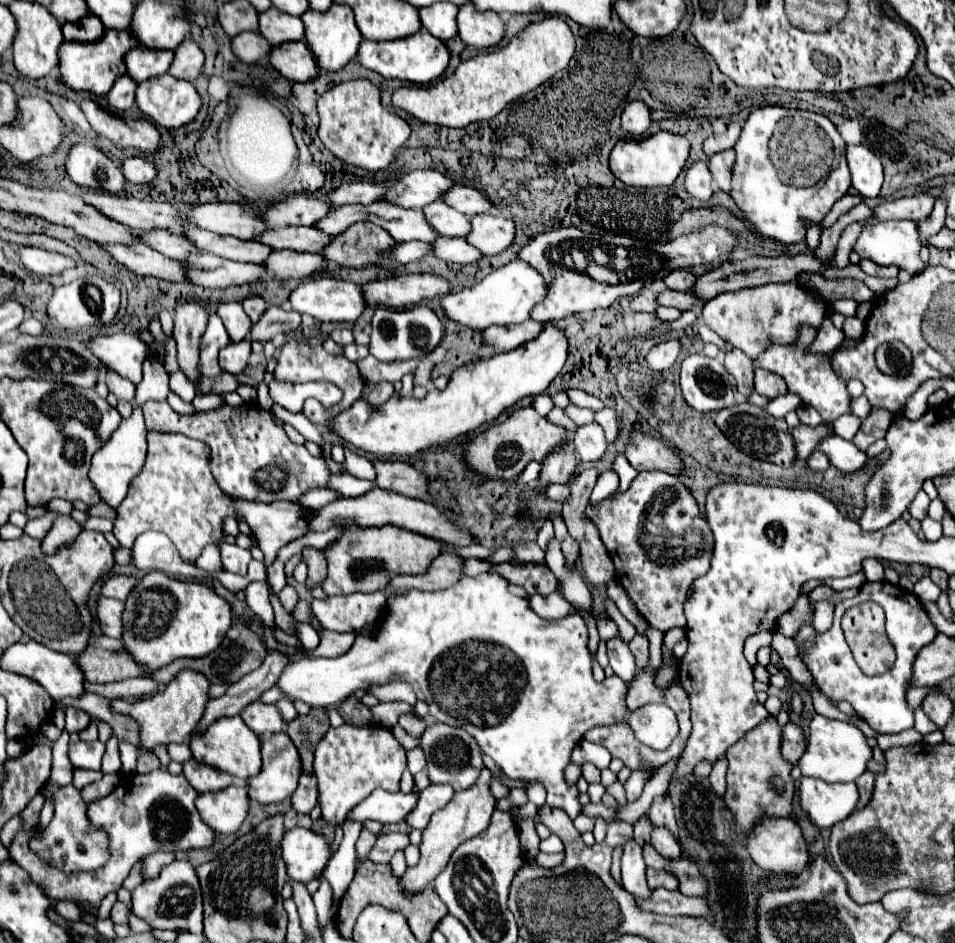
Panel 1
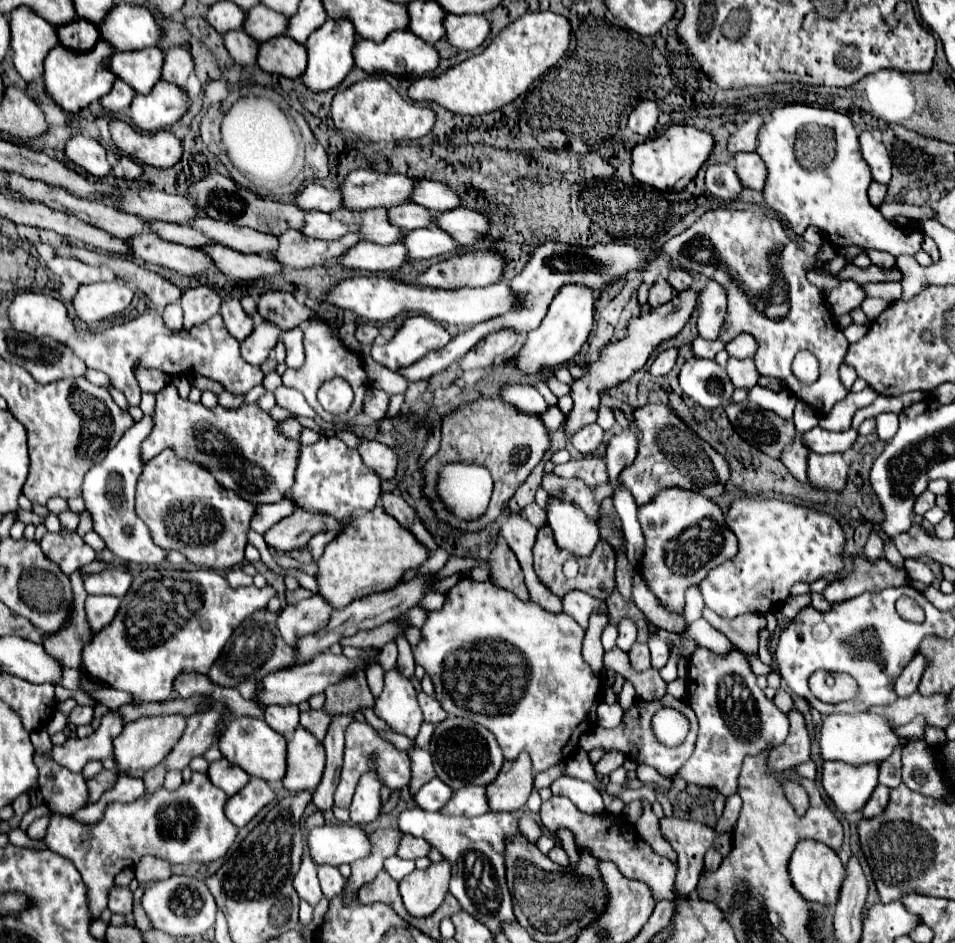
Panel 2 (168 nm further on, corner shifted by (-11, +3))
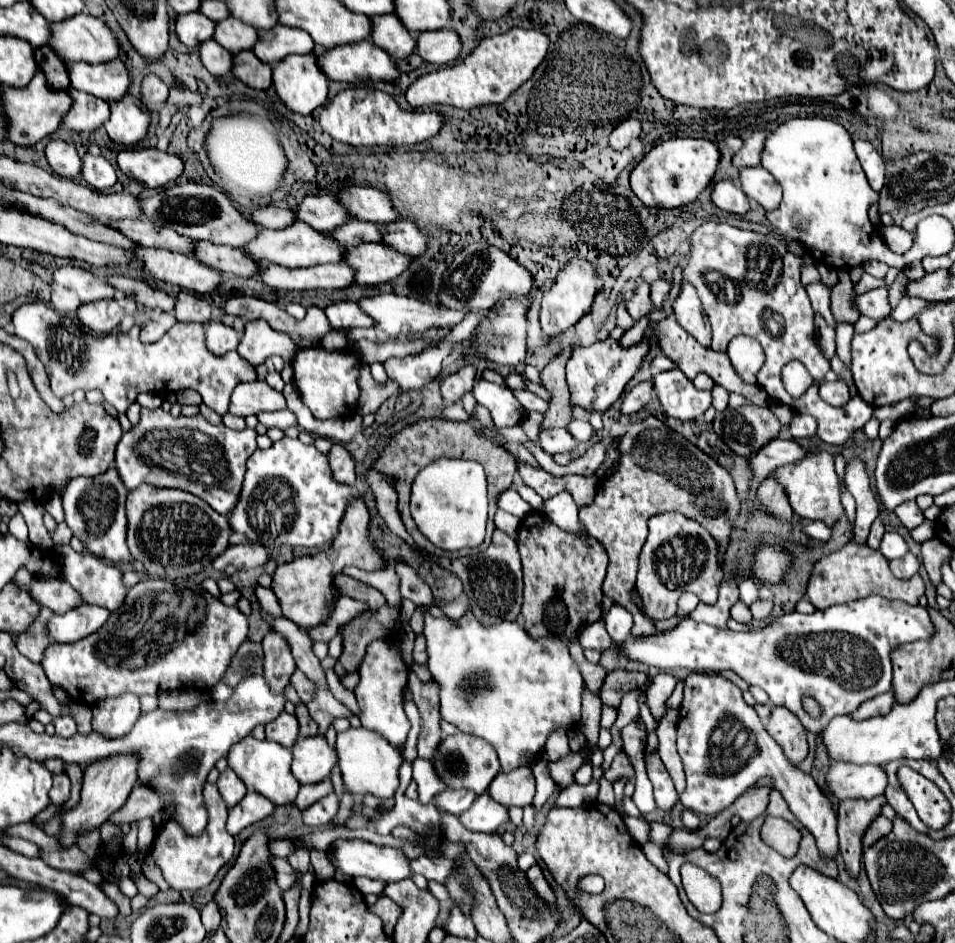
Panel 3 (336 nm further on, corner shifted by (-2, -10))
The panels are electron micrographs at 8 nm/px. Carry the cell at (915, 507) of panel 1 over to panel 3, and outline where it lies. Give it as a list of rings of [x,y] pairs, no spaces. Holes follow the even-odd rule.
[[[907,501],[907,503],[899,505],[899,507],[895,509],[895,513],[897,513],[899,521],[901,521],[909,531],[911,531],[911,529],[915,529],[917,525],[921,525],[921,523],[925,521],[923,511],[917,507],[917,503],[915,503],[915,501]]]

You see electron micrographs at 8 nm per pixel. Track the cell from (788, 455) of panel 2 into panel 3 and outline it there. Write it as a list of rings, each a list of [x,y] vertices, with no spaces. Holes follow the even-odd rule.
[[[767,477],[763,481],[763,485],[759,485],[757,489],[757,501],[761,503],[761,507],[769,513],[773,513],[775,517],[783,519],[783,521],[791,521],[793,517],[793,509],[791,503],[787,501],[787,493],[783,493],[783,485],[777,485],[775,477]]]

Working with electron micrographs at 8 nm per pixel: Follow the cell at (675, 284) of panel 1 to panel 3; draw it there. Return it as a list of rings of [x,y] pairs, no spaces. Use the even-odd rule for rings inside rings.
[[[659,279],[659,281],[655,281],[651,285],[651,301],[653,301],[655,307],[661,307],[663,305],[663,301],[669,295],[669,289],[671,289],[671,285],[665,279]]]

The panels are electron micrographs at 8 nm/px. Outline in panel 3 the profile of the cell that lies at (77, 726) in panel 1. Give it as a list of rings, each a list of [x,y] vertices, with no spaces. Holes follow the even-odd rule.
[[[71,715],[55,717],[53,725],[55,725],[55,733],[61,737],[73,737],[77,733],[77,725],[75,725],[75,719]]]

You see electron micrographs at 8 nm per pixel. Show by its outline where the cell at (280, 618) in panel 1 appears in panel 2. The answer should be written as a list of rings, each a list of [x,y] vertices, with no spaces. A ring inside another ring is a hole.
[[[164,450],[144,464],[136,490],[136,512],[148,526],[154,544],[164,550],[178,550],[188,562],[214,570],[230,570],[242,564],[248,524],[256,506],[260,504],[248,504],[236,492],[220,488],[212,474],[180,460],[172,450]]]

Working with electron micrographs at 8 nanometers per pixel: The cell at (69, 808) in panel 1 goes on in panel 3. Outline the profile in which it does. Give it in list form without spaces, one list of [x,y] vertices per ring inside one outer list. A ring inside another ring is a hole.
[[[55,775],[55,785],[49,791],[51,797],[51,805],[63,805],[65,801],[69,801],[71,795],[71,781],[67,775]]]

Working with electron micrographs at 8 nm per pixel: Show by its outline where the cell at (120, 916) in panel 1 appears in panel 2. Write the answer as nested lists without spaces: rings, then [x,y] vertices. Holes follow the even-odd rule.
[[[112,886],[108,892],[108,908],[118,914],[130,914],[132,912],[132,890],[128,886]]]

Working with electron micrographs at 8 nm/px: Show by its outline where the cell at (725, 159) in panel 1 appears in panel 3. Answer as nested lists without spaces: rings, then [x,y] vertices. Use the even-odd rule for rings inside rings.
[[[761,165],[741,169],[739,179],[741,179],[743,193],[749,199],[757,201],[765,211],[773,211],[781,203],[781,187],[779,187],[779,183]]]

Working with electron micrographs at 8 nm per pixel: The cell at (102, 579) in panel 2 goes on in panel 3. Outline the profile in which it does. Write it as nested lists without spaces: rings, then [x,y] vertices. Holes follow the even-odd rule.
[[[33,579],[31,595],[57,615],[63,615],[75,609],[75,605],[83,603],[79,597],[75,597],[75,589],[71,589],[71,585],[67,585],[63,579]]]

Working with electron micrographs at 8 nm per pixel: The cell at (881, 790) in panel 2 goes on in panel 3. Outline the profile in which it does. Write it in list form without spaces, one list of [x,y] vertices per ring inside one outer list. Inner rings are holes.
[[[879,815],[875,817],[875,821],[871,821],[871,825],[867,827],[867,833],[863,835],[863,847],[869,847],[873,845],[877,839],[885,837],[889,831],[891,831],[893,823],[885,817],[885,815]]]

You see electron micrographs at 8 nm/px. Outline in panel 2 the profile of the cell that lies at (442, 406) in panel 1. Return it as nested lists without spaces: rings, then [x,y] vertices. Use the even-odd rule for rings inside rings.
[[[580,284],[562,286],[560,292],[554,296],[542,324],[536,330],[528,332],[526,344],[514,356],[520,374],[536,378],[542,374],[542,370],[548,370],[556,364],[564,364],[570,358],[574,358],[574,354],[582,348],[582,344],[586,342],[592,330],[592,322],[594,322],[592,316],[594,316],[594,290]]]

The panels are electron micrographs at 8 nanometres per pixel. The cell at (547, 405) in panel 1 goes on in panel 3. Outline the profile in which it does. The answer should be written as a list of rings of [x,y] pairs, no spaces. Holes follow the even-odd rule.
[[[477,381],[477,385],[473,387],[473,397],[477,399],[477,403],[489,409],[497,427],[515,427],[525,415],[525,409],[515,399],[515,395],[509,389],[499,387],[495,383]]]

